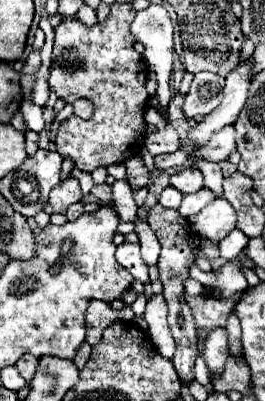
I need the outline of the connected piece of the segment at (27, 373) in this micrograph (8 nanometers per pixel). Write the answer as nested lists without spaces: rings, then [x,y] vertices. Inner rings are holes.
[[[26,353],[24,357],[20,357],[20,361],[16,363],[18,365],[18,371],[20,371],[20,375],[30,383],[30,379],[34,377],[34,373],[36,373],[36,365],[38,365],[38,359],[36,357],[32,357],[30,353]]]

